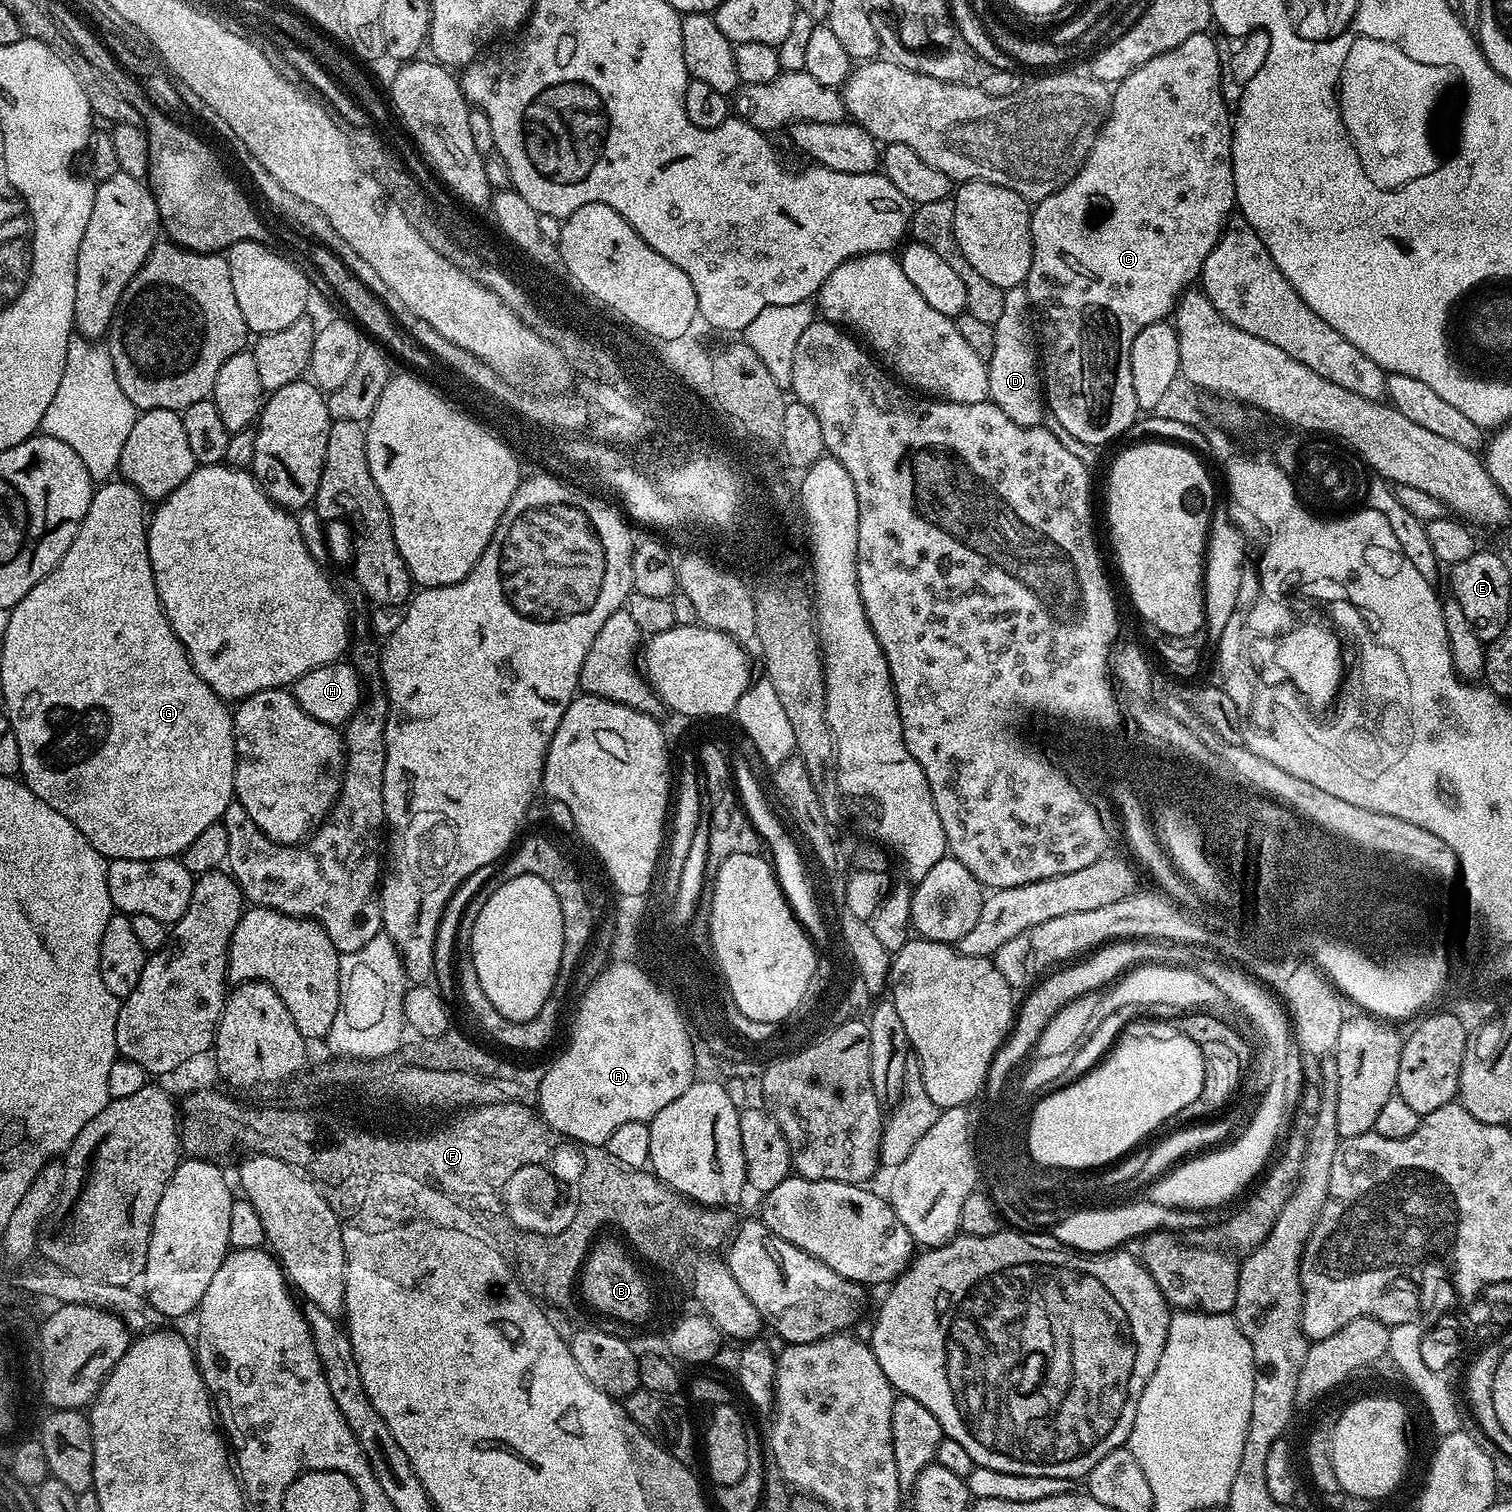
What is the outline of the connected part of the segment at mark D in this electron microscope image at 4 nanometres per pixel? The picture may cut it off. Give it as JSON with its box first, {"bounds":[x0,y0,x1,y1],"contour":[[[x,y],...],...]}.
{"bounds":[988,286,1046,428],"contour":[[[1024,286],[1007,289],[1004,293],[1004,297],[1006,298],[1006,303],[1004,303],[1002,314],[998,317],[998,322],[994,325],[994,354],[988,364],[988,395],[991,403],[996,404],[998,406],[998,410],[1002,410],[1002,414],[1006,414],[1006,418],[1010,418],[1010,422],[1014,422],[1023,428],[1034,428],[1037,427],[1041,421],[1043,421],[1046,415],[1046,397],[1042,391],[1042,368],[1038,363],[1038,344],[1036,348],[1036,332],[1032,329],[1032,316],[1034,317],[1032,299],[1028,296],[1027,287]]]}

